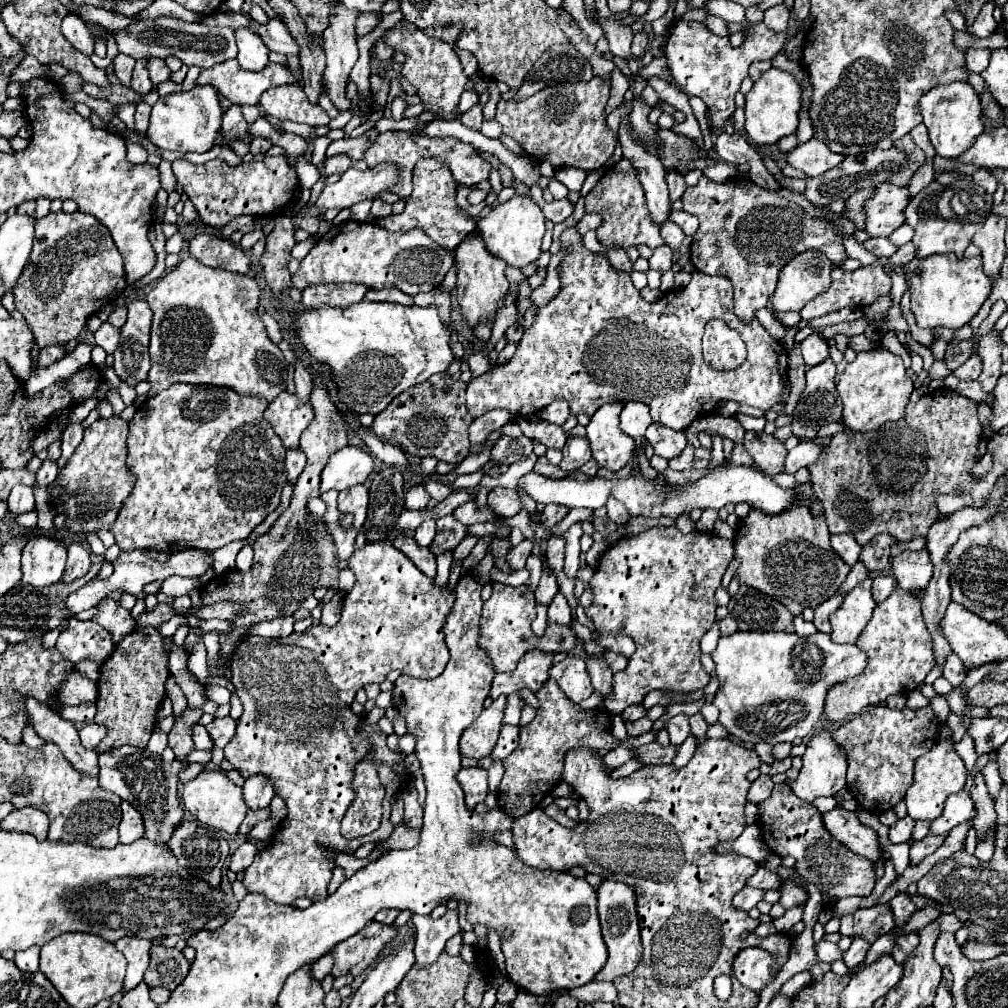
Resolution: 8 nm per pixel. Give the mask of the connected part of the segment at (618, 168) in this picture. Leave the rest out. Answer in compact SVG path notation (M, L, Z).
M620 159L610 171L604 173L604 177L594 185L594 189L584 199L586 213L598 213L602 217L602 225L596 229L596 237L604 247L638 247L648 245L656 249L658 245L664 245L664 239L660 237L660 229L654 225L650 211L644 201L642 185L638 183L636 171L628 159Z

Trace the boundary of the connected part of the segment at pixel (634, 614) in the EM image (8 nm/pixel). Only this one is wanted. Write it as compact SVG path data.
M652 527L652 529L648 529L646 533L640 533L640 535L636 535L636 537L620 539L618 543L614 543L612 547L608 547L608 551L606 551L606 553L602 555L602 559L600 559L600 567L598 567L596 575L594 575L594 577L590 579L590 583L588 583L588 589L592 589L594 599L592 599L592 605L584 609L584 613L586 613L586 617L596 625L598 631L608 631L608 633L618 633L618 631L622 631L622 633L630 635L630 637L634 639L634 643L636 643L636 653L630 657L630 667L626 667L624 671L620 671L620 673L614 675L612 691L610 691L610 695L606 695L606 699L604 699L604 707L606 707L612 715L620 715L628 705L642 703L644 697L646 697L650 691L654 691L654 689L664 691L664 693L692 693L692 691L704 689L704 687L708 685L710 673L706 673L704 667L702 667L702 663L700 663L700 655L702 655L702 653L700 653L700 639L702 639L702 635L712 627L712 623L714 623L714 619L716 619L714 611L716 611L718 605L716 605L716 599L714 599L714 591L720 587L722 575L724 575L724 571L726 571L726 567L728 567L728 563L730 563L732 557L734 557L734 543L732 543L730 539L722 539L722 537L718 537L718 535L712 535L712 533L698 533L698 531L694 531L694 533L690 533L690 535L684 535L684 533L680 533L676 527Z

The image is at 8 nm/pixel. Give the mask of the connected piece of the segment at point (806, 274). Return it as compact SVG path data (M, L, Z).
M820 251L796 255L778 275L776 291L770 299L774 311L800 311L816 295L830 287L832 263Z

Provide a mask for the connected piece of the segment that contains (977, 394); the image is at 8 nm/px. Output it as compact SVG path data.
M960 381L956 391L958 391L960 395L966 396L977 402L984 401L992 407L992 403L994 401L993 393L984 393L978 381Z

